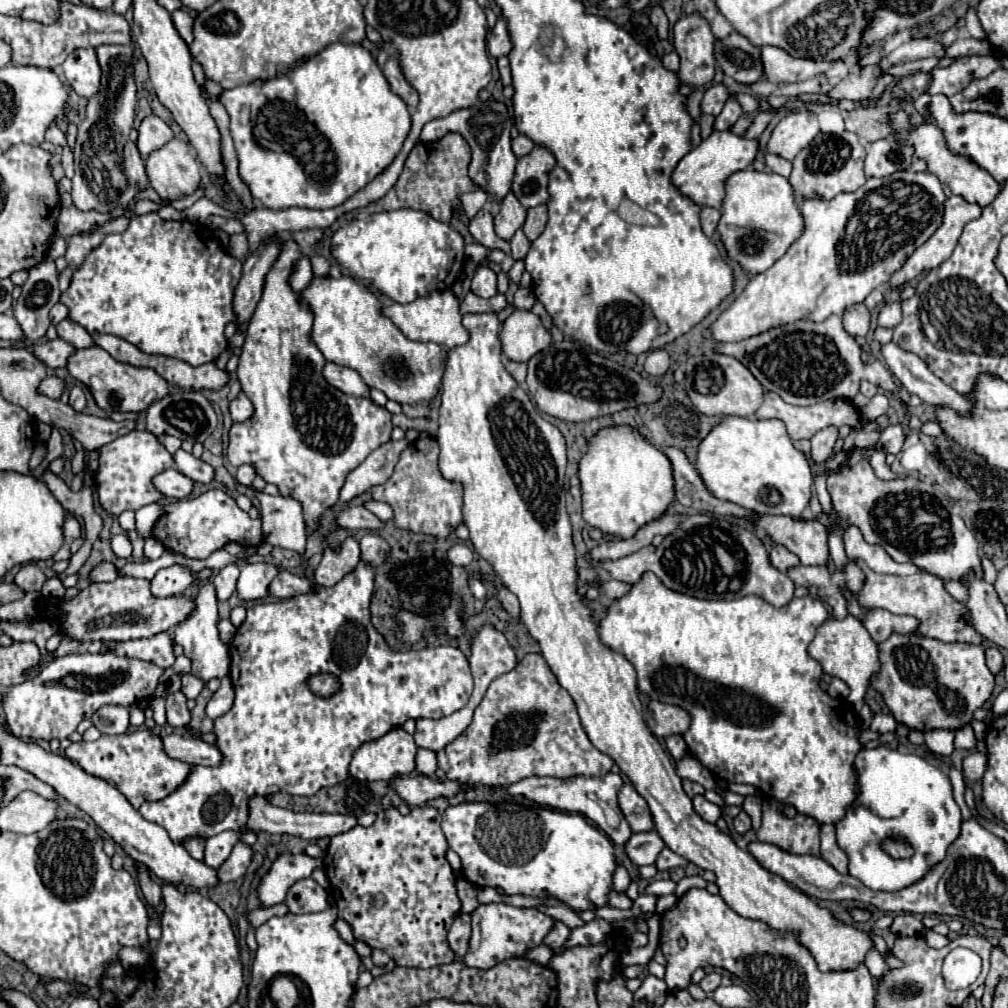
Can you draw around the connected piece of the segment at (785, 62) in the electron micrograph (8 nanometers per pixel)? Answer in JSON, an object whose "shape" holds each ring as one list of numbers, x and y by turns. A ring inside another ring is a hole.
{"shape":[[762,48,764,78,770,82,800,82,826,72,834,62,814,62,810,58,794,58,782,48]]}

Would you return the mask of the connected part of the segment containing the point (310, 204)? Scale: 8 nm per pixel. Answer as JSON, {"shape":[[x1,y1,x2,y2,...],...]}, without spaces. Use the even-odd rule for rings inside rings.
{"shape":[[342,42,328,44,322,52,308,58,306,62,298,64,296,68,288,70,286,74,280,74,270,80,260,78,250,84,236,86,232,90,224,90,220,102,224,104,224,108,230,116,230,134,232,134,234,148,236,148,236,154,240,160,240,178,250,188,252,196,270,210,286,210,292,206,324,210,324,208,334,208,334,206,344,204,350,196,354,196,358,190,362,190,366,184,370,184,378,174,382,174,392,164,392,160,400,152,400,148,410,132,410,114,408,114,406,104,402,102,400,96,396,96,390,90,390,84,386,82,386,76,382,74,382,68,376,64,376,60,370,56,370,52,360,44,342,44]]}

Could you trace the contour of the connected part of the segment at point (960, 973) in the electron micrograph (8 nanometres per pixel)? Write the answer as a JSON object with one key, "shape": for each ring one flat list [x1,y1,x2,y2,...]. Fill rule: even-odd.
{"shape":[[956,948,946,956,942,976,950,990,958,990,974,984,976,978,980,976,980,970,982,970,982,960,978,958,976,952,968,948]]}

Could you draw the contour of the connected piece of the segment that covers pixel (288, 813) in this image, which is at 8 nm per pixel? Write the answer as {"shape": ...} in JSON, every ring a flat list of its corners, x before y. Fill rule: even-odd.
{"shape":[[252,798,250,800,250,820,248,826,254,832,268,832,268,834,294,834,300,836,304,840,320,840,320,838,332,838,336,834,348,832,350,828,356,826,356,818,354,816,344,816,344,814,296,814,292,810,284,810,284,808,276,808,272,806,268,800,264,798]]}

